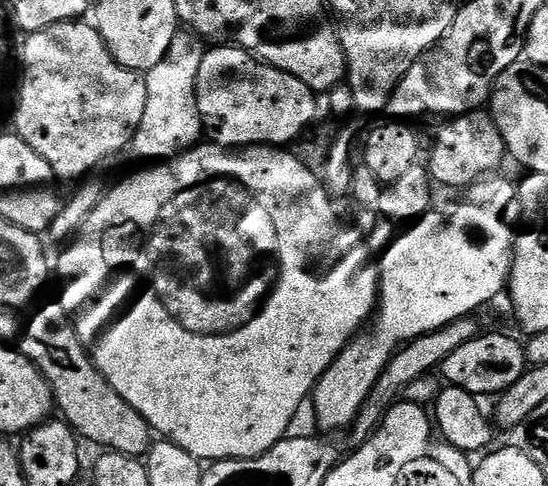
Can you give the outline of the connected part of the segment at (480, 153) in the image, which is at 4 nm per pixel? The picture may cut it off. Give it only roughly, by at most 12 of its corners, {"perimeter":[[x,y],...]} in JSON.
{"perimeter":[[485,110],[438,131],[428,170],[435,184],[469,189],[508,152]]}

